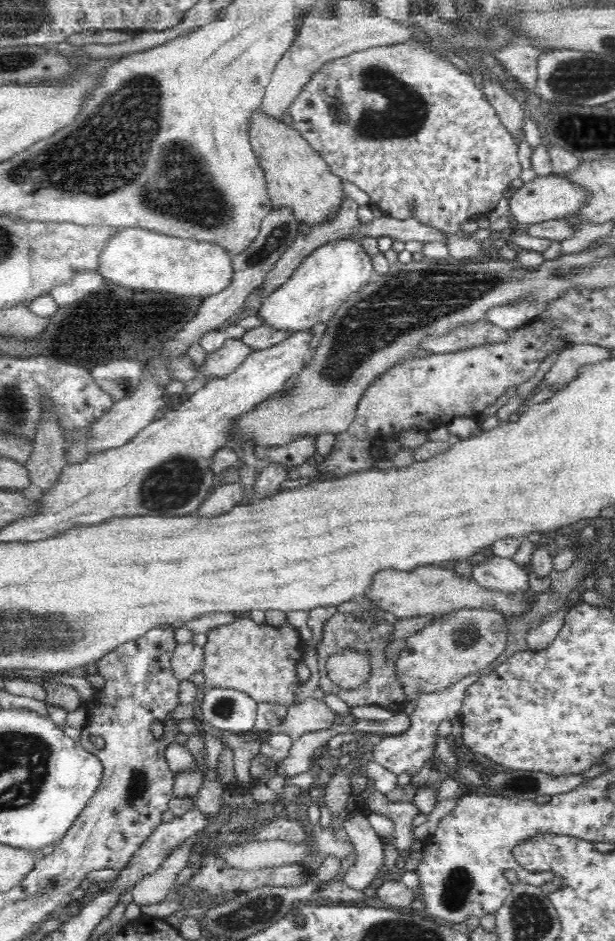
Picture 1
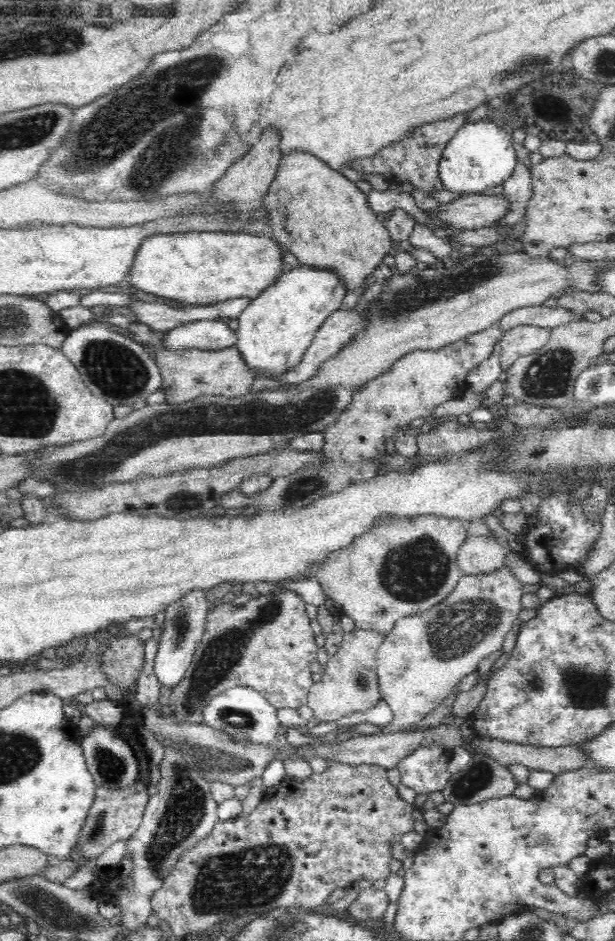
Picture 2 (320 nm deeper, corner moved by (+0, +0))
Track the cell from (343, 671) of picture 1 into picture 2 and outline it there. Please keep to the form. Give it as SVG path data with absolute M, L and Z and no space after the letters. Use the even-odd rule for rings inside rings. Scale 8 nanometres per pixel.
M354 629L343 636L339 649L329 657L320 682L310 687L307 705L312 709L312 715L320 719L324 727L335 725L336 721L354 712L364 712L376 706L380 695L377 675L377 652L386 635L374 630Z

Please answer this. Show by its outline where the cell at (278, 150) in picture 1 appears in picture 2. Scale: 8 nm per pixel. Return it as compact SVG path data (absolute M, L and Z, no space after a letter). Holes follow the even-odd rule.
M292 150L282 156L278 172L263 200L265 221L274 232L276 242L297 258L297 265L316 265L336 269L347 282L348 294L352 294L366 282L382 260L390 254L393 240L378 214L368 207L367 195L346 175L330 168L322 159L312 154Z

